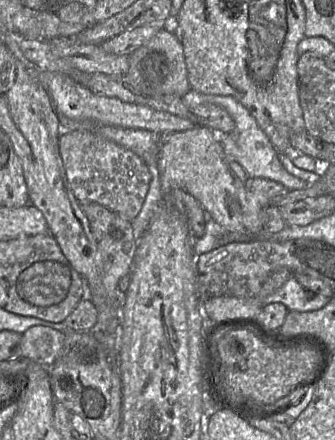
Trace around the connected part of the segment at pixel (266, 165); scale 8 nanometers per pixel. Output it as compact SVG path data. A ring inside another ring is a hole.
M231 96L213 97L213 102L222 106L235 122L235 128L226 135L221 136L225 154L229 158L235 159L245 170L248 177L265 178L281 184L287 190L304 189L307 184L288 173L281 165L278 155L266 134L260 129L255 118L251 113L237 100Z

